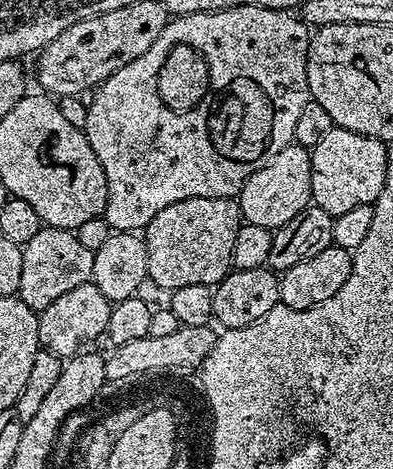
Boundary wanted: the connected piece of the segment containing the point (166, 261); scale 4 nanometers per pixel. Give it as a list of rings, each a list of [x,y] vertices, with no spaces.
[[[190,198],[161,208],[145,231],[147,277],[166,292],[186,288],[189,284],[213,288],[233,269],[233,243],[240,225],[239,203],[235,198]]]

